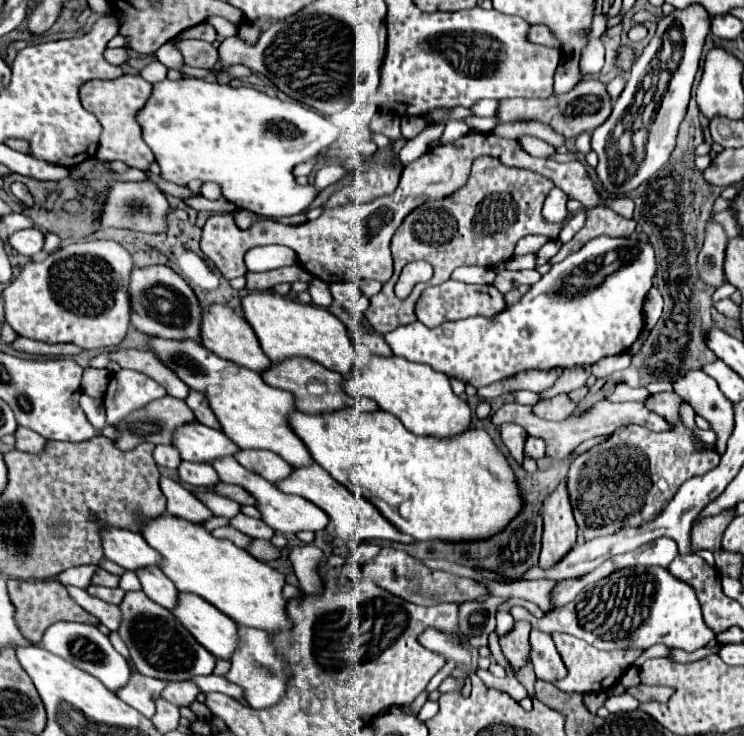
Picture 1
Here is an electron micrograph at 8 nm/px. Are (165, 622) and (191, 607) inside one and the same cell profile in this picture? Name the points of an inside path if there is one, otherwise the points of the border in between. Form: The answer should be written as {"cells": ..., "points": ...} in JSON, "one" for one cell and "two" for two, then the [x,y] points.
{"cells":"two","points":[[172,611],[172,614],[182,622],[184,628],[187,628],[188,632],[217,659]]}

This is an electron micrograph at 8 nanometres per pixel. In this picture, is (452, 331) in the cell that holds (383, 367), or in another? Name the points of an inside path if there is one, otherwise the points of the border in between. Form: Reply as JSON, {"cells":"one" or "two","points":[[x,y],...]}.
{"cells":"two","points":[[393,355],[407,358],[412,362],[430,365],[434,370],[444,372],[444,374],[450,377]]}

